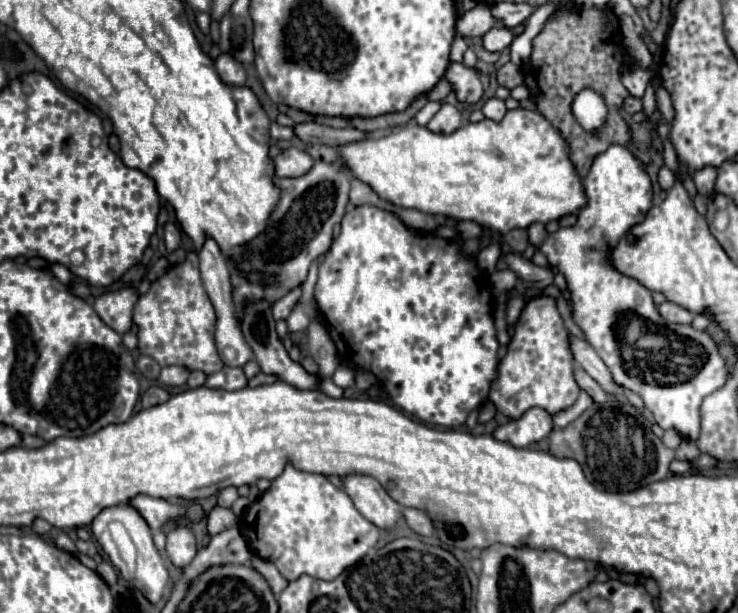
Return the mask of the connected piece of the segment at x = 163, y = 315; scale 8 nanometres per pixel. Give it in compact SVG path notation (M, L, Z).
M191 251L187 255L187 259L175 267L171 267L163 277L159 277L157 281L151 283L151 289L139 297L139 301L135 303L133 309L133 323L139 327L139 351L143 355L153 357L159 365L181 365L189 371L205 371L207 375L219 371L223 367L217 347L215 347L215 309L207 297L207 291L201 283L201 275L199 275L199 261L197 261L197 253Z

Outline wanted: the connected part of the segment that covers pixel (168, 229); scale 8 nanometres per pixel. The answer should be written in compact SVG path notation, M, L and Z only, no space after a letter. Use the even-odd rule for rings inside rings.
M167 223L165 225L165 245L167 245L167 251L173 251L181 245L181 233L179 233L179 227L175 223Z

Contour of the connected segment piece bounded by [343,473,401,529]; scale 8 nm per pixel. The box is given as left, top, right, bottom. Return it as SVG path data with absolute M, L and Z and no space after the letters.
M347 475L343 477L343 489L353 499L361 515L379 529L395 525L401 517L401 505L393 501L371 475Z

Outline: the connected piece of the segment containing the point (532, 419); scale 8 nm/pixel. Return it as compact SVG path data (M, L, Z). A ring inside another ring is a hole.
M531 407L521 418L497 427L491 435L499 441L509 441L519 448L526 448L531 443L545 439L551 433L551 429L553 417L541 407Z

